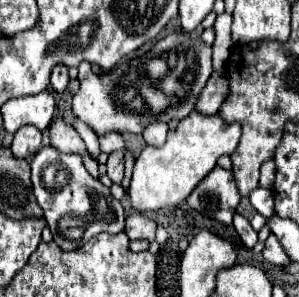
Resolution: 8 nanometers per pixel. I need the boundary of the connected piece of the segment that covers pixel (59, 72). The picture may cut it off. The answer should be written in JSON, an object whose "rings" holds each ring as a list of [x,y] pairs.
{"rings":[[[56,66],[56,68],[52,70],[52,80],[50,80],[52,90],[54,90],[56,94],[62,94],[62,92],[66,92],[68,82],[70,82],[68,68],[66,68],[66,66]]]}

